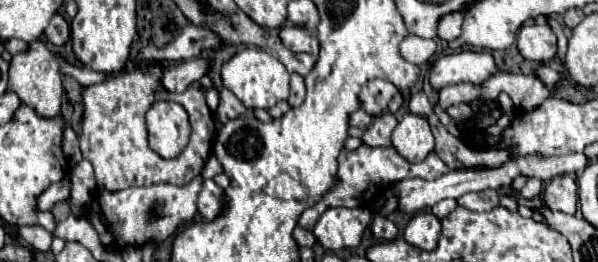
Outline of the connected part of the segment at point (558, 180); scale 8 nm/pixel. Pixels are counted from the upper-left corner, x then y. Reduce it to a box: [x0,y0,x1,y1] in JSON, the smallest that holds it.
[542,176,578,214]

